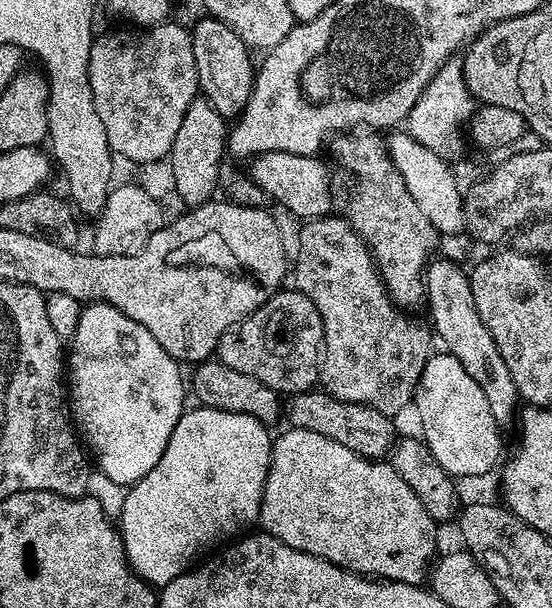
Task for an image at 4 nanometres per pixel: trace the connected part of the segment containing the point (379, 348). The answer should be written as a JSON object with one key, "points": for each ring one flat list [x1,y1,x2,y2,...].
{"points":[[330,214,328,216,314,216,306,219,305,224,301,228,301,233,297,236,297,256,295,252,295,263,291,268,291,280,294,280,296,291,304,294,307,298,311,298,311,302,315,302,315,310,319,310,321,321,323,322,323,334,325,335,325,347,321,357,321,374,319,384,324,391,330,392,335,398,339,398,343,402,355,402,356,404,370,404,375,410,379,410,384,416,390,418,396,417,396,412,401,412,405,407,414,403,417,394,417,383,421,380,421,375,425,369,425,363,429,361,431,353,434,351,434,337,431,335,430,329,425,328,421,324,416,324,412,320,412,315,406,314,402,309,393,303,393,299,389,296,389,291,385,288,381,275,377,272,377,264,373,260,373,255,369,252,369,247,363,242,363,238,359,238,357,231,349,225,348,219,344,215]]}

